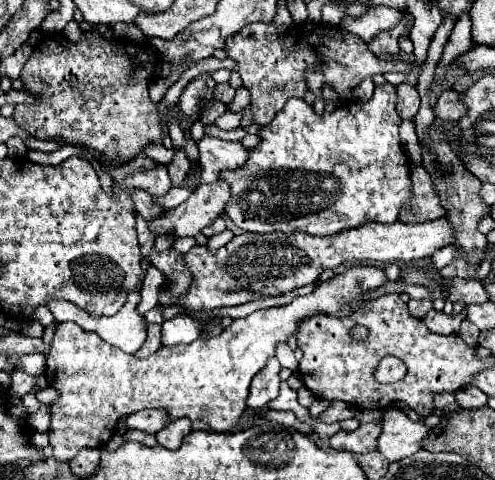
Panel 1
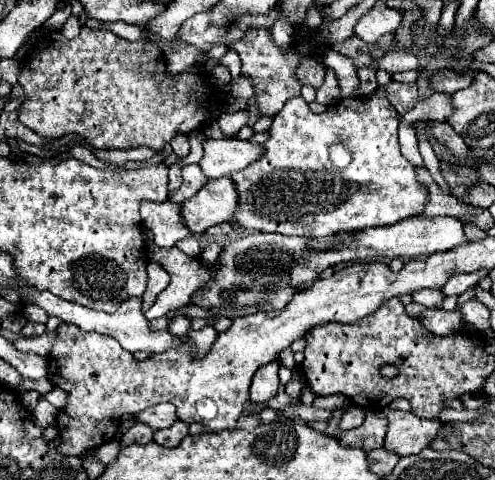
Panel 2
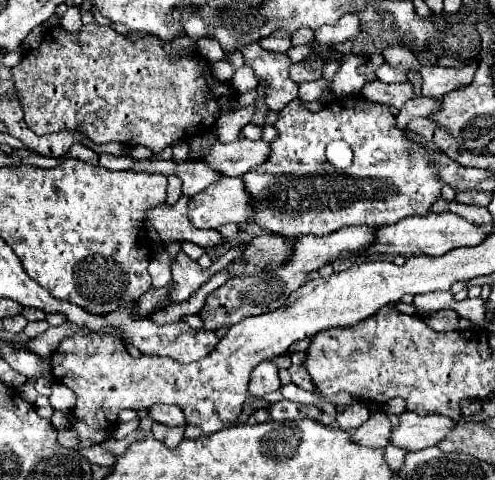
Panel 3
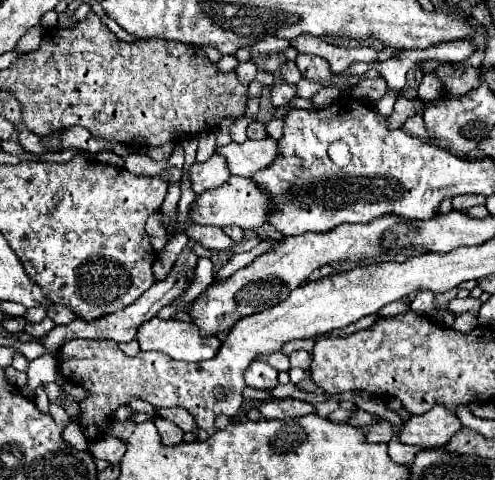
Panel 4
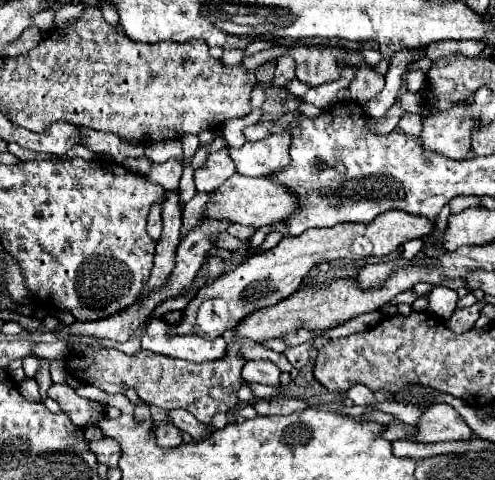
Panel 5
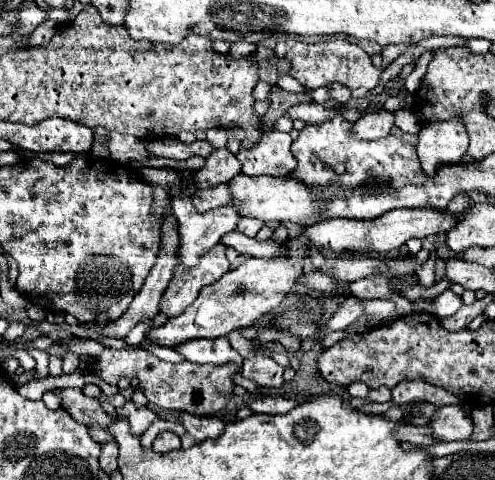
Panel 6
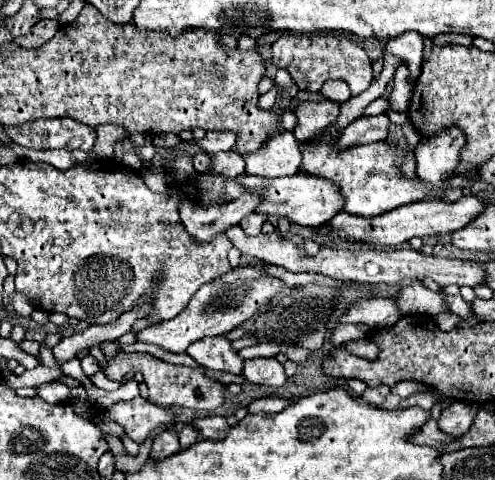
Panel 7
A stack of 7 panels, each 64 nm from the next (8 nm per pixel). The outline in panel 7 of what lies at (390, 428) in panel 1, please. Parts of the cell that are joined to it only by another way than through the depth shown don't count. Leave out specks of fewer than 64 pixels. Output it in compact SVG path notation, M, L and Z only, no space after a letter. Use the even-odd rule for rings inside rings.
M452 402L448 408L442 410L440 418L438 418L438 428L454 438L464 436L470 426L472 426L472 418L478 412L478 404L464 404L464 402Z

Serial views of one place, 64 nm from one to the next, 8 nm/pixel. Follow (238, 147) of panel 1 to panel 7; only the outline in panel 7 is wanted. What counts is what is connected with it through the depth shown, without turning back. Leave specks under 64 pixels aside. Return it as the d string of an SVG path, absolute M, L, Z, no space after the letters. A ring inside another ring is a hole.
M276 132L272 134L260 150L252 154L244 154L246 174L254 176L292 176L298 172L300 166L300 142L294 138L292 132Z

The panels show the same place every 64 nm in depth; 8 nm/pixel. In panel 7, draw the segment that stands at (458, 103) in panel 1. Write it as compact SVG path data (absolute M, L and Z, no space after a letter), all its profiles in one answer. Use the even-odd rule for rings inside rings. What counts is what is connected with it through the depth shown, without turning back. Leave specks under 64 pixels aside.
M378 114L378 116L362 116L356 122L348 124L342 130L340 140L334 144L336 150L340 148L350 148L354 144L368 144L368 142L380 142L386 140L388 136L388 126L390 120L386 114Z

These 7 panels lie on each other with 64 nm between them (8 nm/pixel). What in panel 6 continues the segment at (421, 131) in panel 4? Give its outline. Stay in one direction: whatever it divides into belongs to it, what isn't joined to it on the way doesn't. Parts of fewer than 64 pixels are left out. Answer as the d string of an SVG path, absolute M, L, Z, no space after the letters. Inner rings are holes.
M398 110L396 112L396 126L402 130L402 132L408 132L408 134L418 134L420 132L420 124L418 124L418 118L412 110Z

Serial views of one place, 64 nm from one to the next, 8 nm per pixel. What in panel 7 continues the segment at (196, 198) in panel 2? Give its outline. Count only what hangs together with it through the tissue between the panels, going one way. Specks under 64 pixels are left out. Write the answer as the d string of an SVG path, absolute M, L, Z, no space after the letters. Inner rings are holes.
M294 174L294 176L284 176L284 178L262 178L262 176L240 176L236 182L246 190L246 192L256 192L258 194L258 206L254 212L264 214L264 216L276 216L276 218L288 218L294 224L300 226L320 226L326 224L336 212L340 210L340 192L336 192L334 184L328 184L328 180L320 180L314 176L304 176L304 174Z

